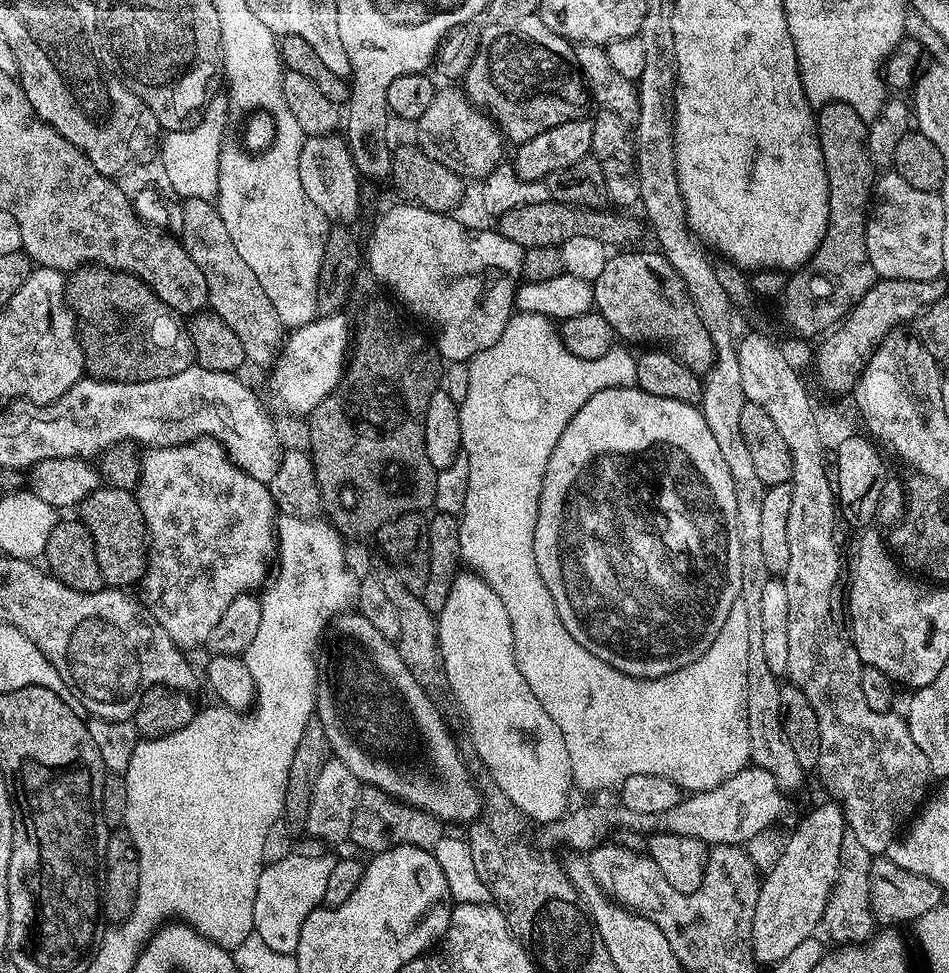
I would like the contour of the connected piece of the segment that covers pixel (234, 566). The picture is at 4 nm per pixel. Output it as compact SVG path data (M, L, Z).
M197 438L191 440L188 444L175 444L169 448L148 448L140 458L140 480L134 489L134 495L138 506L142 510L144 527L146 529L146 555L148 557L148 566L144 570L144 579L142 589L144 588L143 603L152 614L152 619L157 620L170 634L170 638L182 650L196 648L207 645L210 638L210 630L218 626L222 614L228 606L239 596L247 596L255 593L255 588L263 589L265 587L264 579L268 576L268 567L273 567L274 561L278 556L278 537L276 535L276 522L278 519L278 509L275 502L272 501L272 489L267 484L258 482L250 478L232 457L224 449L224 445L216 438Z

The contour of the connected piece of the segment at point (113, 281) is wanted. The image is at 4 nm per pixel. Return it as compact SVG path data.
M85 266L76 269L66 280L66 299L68 306L72 310L73 316L76 317L76 330L80 338L80 345L84 351L84 371L93 380L109 380L119 384L133 384L134 382L150 382L158 378L170 378L174 374L182 374L182 370L193 367L194 353L192 343L188 337L188 329L182 323L181 317L172 311L158 294L154 294L152 287L146 282L142 282L138 277L132 276L128 272L117 272L114 268L103 266Z

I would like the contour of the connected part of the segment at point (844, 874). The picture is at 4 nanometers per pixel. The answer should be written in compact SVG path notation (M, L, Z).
M848 836L839 848L838 874L832 883L831 894L828 895L826 910L821 920L828 936L840 946L858 944L867 941L876 928L876 919L869 906L869 874L873 855L862 846L856 837Z

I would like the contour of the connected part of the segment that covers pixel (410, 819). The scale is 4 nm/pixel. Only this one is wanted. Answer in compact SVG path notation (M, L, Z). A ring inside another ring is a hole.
M364 786L360 789L360 800L356 803L354 818L350 822L348 840L356 843L367 854L375 854L396 848L400 844L432 850L445 834L445 825L434 814L403 804L382 790Z

